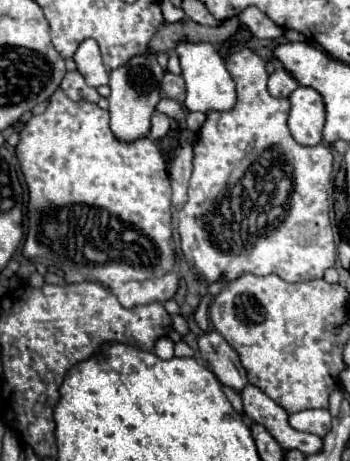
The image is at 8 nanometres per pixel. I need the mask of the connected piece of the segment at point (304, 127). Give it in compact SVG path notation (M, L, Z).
M298 87L290 95L290 117L288 127L292 131L292 137L300 145L318 145L322 141L322 127L326 121L324 111L324 99L322 95L312 87Z

